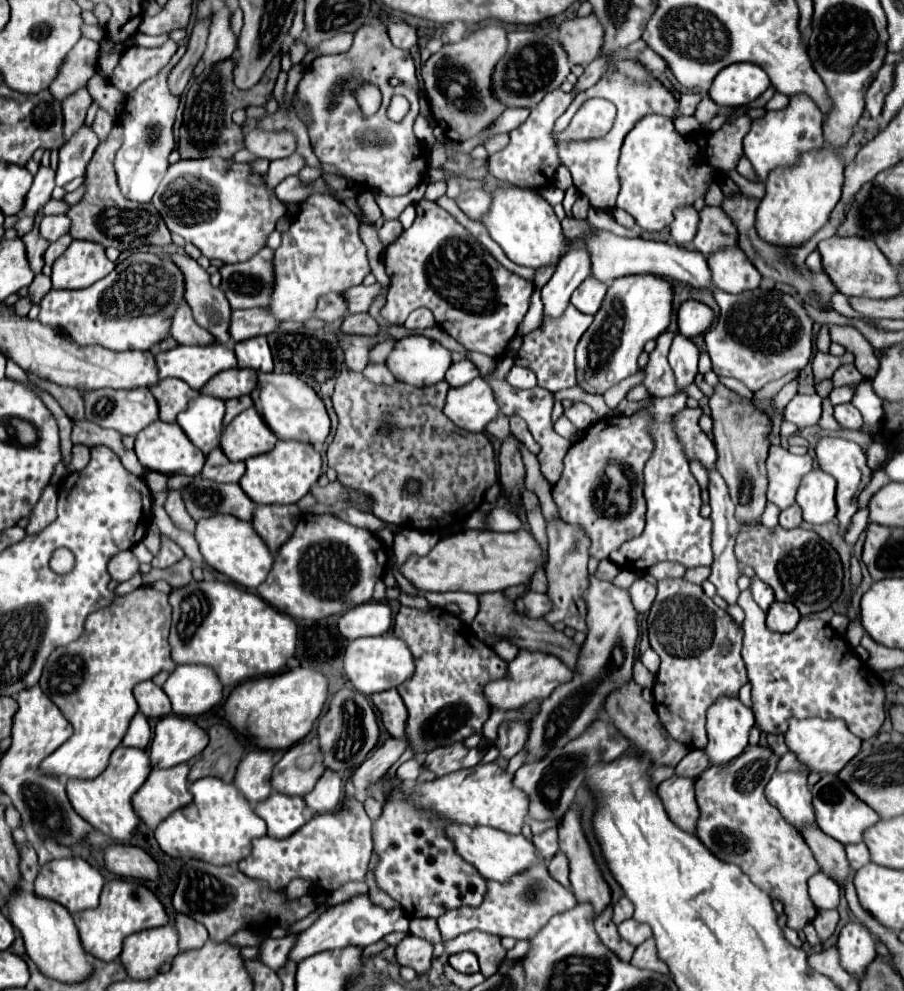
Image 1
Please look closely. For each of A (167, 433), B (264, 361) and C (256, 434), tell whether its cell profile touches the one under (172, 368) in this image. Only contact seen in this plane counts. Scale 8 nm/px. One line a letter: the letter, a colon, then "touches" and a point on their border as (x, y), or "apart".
A: apart
B: touches (235, 355)
C: apart

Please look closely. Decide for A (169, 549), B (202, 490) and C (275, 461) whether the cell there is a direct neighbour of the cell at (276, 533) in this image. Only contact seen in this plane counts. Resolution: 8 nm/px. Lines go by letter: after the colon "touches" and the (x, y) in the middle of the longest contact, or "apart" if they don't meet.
A: apart
B: touches (253, 513)
C: touches (276, 503)

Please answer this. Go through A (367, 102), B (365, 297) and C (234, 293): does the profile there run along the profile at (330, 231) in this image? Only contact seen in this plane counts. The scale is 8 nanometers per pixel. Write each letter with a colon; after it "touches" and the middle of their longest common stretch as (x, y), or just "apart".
A: apart
B: touches (352, 287)
C: touches (273, 279)

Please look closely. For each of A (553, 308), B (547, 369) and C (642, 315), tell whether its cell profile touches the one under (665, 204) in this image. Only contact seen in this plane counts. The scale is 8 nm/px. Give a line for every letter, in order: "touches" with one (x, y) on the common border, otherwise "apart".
A: apart
B: apart
C: apart

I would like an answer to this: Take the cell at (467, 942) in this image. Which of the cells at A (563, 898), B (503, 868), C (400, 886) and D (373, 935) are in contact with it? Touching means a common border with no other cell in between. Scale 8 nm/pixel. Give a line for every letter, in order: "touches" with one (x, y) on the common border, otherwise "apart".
A: touches (472, 930)
B: apart
C: apart
D: apart

